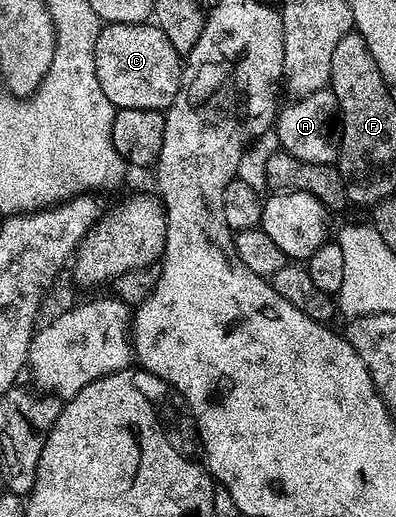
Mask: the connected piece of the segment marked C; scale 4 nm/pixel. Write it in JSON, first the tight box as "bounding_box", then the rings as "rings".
{"bounding_box":[96,23,184,111],"rings":[[[109,23],[97,39],[96,75],[116,109],[165,111],[184,86],[182,55],[155,23]]]}

